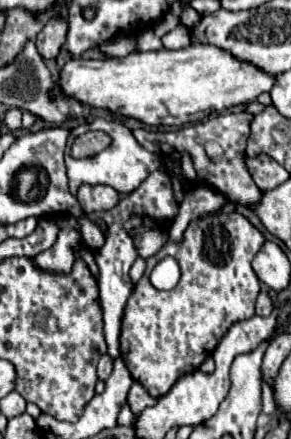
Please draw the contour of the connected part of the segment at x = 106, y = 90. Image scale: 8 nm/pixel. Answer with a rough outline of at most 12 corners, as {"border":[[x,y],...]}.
{"border":[[214,44],[72,58],[82,104],[182,126],[274,78]]}

